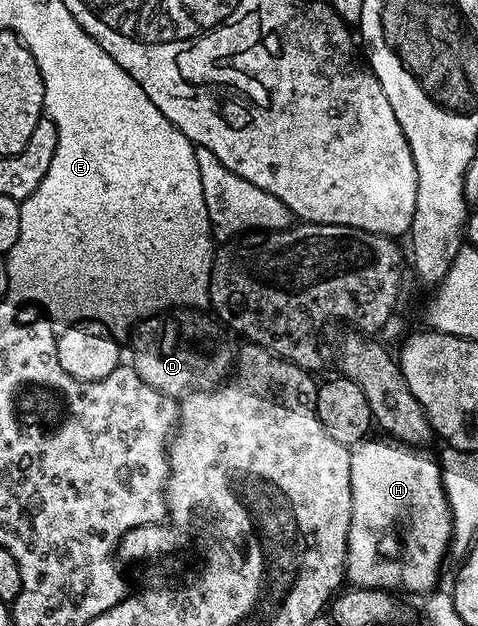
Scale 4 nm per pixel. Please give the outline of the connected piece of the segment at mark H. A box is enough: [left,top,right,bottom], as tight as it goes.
[345,438,451,594]

